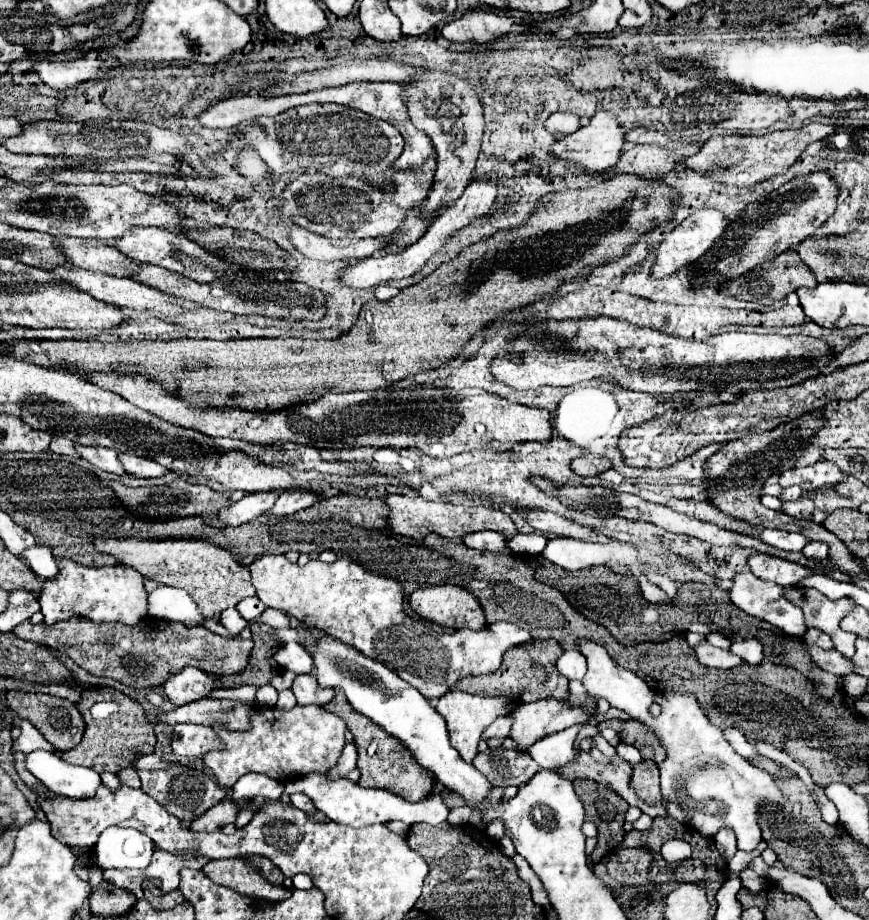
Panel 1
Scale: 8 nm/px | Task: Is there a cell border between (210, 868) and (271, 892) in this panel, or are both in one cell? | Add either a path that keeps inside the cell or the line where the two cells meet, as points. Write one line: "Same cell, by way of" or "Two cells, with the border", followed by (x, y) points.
Same cell, by way of (234, 882), (272, 894)

